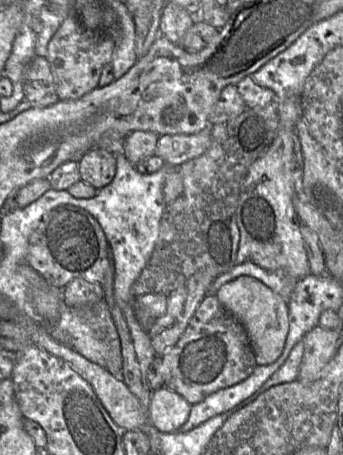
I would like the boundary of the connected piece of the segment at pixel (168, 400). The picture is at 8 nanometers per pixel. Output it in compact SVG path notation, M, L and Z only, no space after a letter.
M165 386L151 394L148 421L162 433L178 432L187 421L191 405Z

